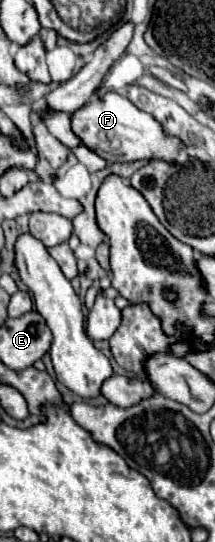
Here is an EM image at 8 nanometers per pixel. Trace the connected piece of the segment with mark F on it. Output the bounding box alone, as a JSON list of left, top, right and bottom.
[70,92,192,166]

